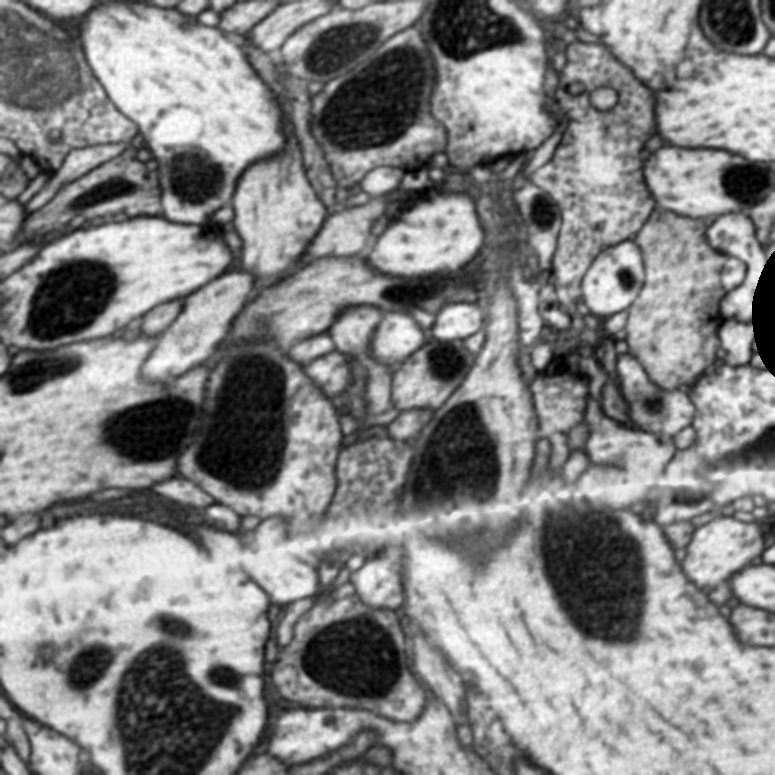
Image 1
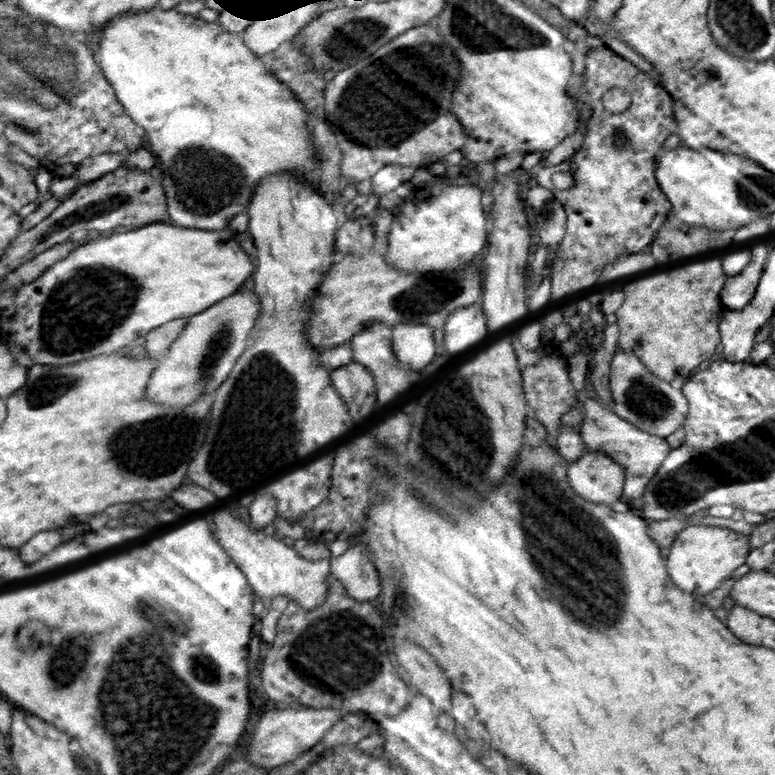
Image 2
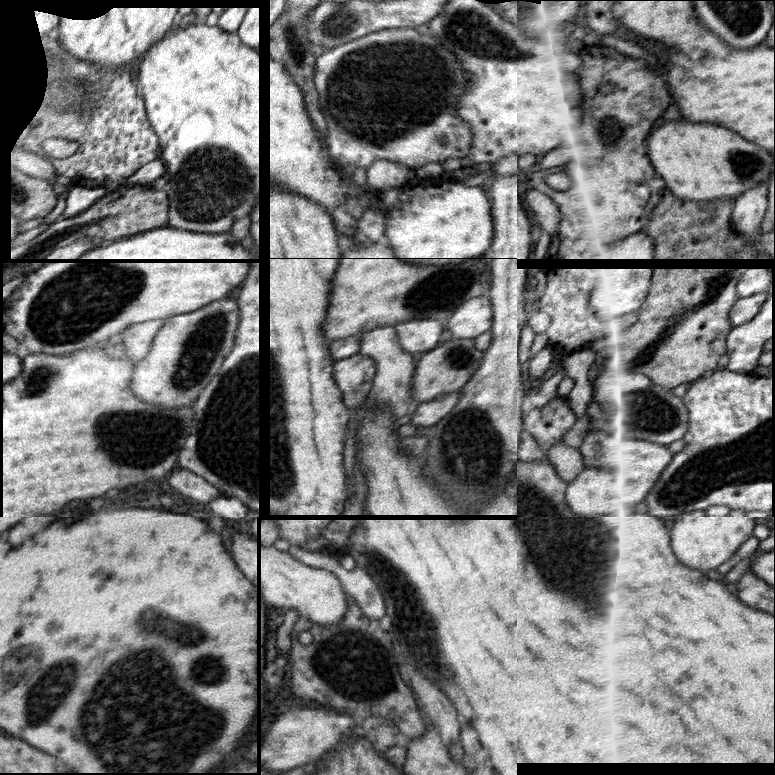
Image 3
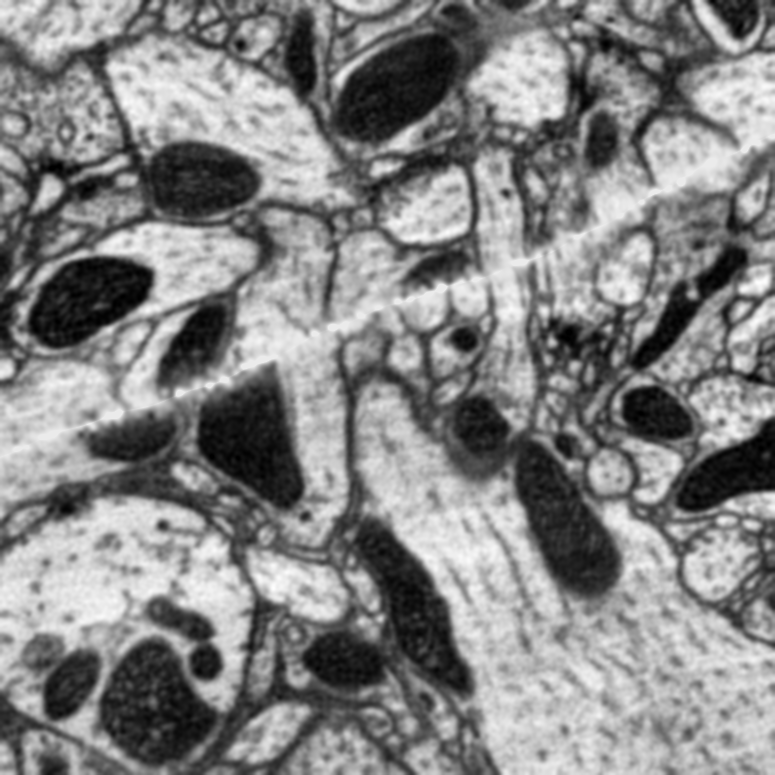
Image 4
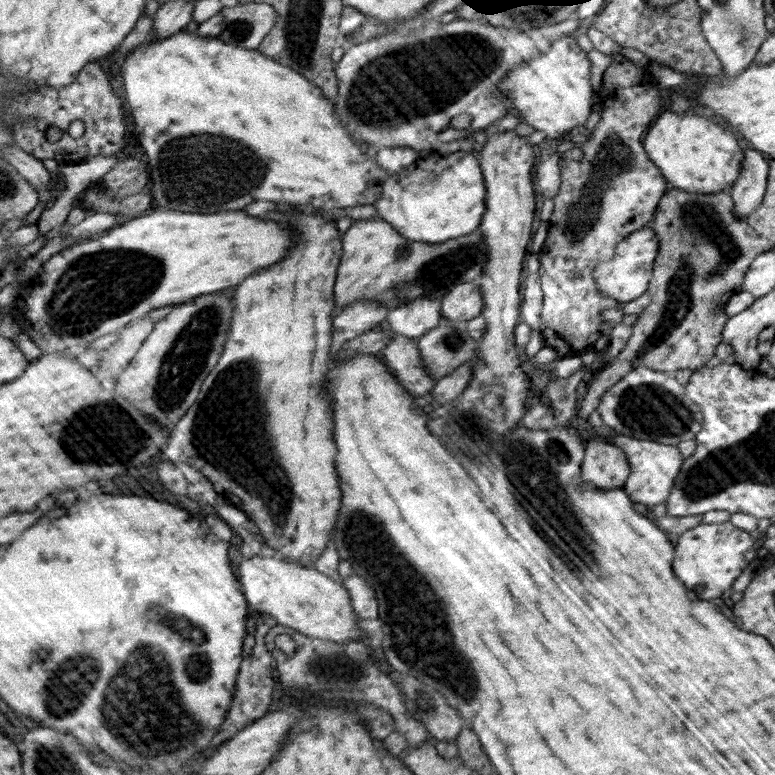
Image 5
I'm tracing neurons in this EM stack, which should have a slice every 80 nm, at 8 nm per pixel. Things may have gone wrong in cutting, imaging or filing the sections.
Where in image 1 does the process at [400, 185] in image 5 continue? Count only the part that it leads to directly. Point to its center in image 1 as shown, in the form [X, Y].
[437, 237]

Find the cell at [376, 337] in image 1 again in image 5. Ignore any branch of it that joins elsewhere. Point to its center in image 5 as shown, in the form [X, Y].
[419, 317]

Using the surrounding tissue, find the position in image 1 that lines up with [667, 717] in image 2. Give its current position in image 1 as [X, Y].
[666, 714]

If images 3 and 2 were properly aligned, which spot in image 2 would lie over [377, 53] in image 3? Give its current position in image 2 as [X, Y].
[395, 59]

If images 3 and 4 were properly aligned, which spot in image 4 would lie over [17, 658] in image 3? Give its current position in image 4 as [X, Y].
[36, 648]

